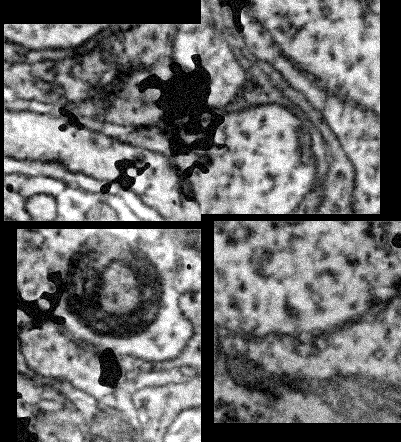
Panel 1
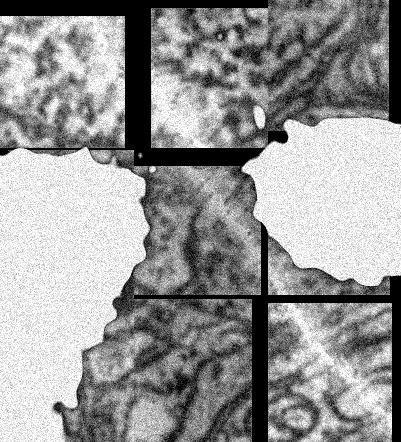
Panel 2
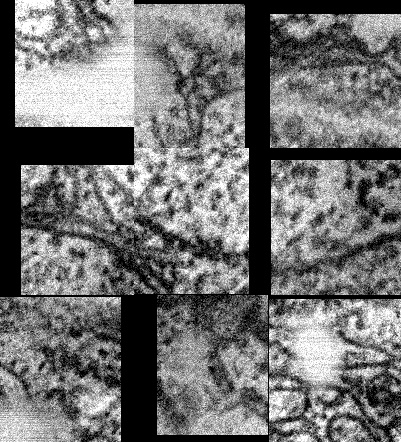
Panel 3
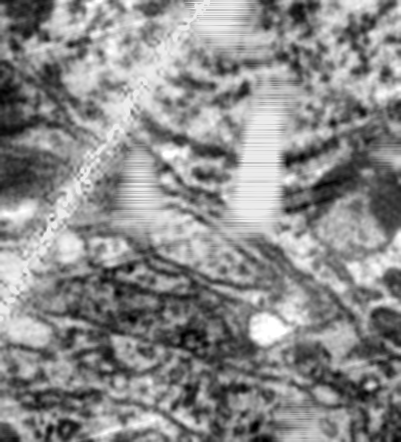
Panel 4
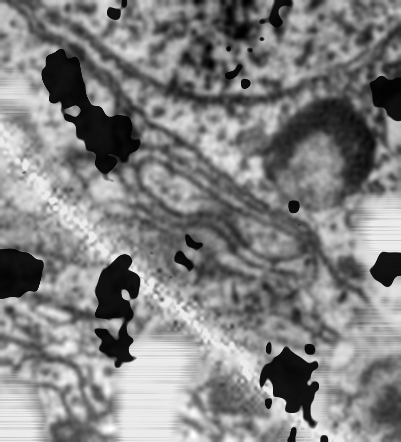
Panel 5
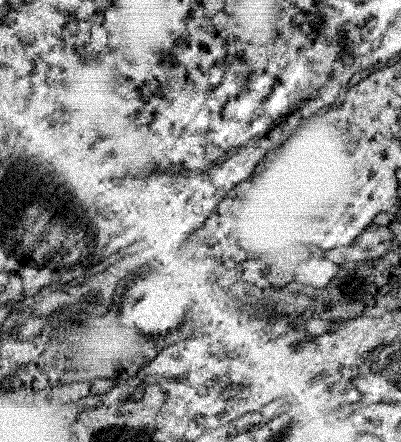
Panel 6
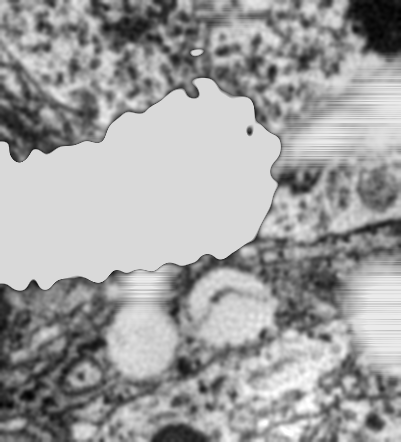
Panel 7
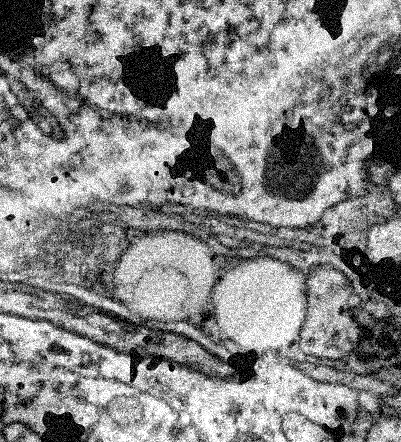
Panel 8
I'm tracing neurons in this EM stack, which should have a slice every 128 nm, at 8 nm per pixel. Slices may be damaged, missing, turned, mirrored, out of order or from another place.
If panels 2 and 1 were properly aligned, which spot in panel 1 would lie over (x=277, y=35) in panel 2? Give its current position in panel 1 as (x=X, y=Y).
(x=297, y=34)

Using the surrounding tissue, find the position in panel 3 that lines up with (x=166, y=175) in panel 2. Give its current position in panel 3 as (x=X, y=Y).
(x=210, y=277)

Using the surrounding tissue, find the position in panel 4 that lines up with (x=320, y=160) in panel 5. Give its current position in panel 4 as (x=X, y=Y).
(x=355, y=219)

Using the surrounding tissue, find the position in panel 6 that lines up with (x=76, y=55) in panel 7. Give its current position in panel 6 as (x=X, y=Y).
(x=19, y=78)

